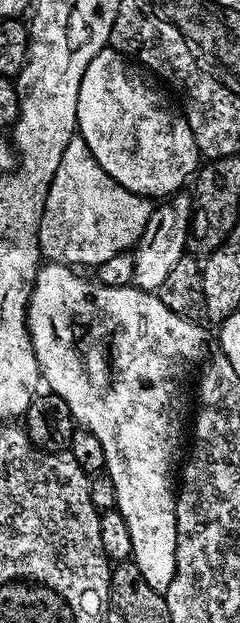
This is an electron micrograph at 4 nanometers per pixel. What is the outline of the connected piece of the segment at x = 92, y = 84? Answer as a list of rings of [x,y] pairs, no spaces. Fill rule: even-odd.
[[[102,48],[93,62],[85,66],[85,78],[81,78],[81,90],[77,94],[75,122],[78,135],[82,136],[101,170],[105,170],[105,174],[109,174],[118,184],[136,192],[138,196],[167,198],[178,193],[182,189],[179,187],[196,175],[201,164],[199,148],[195,144],[193,130],[189,130],[187,117],[173,100],[171,105],[170,99],[172,97],[160,87],[152,73],[116,48]]]

